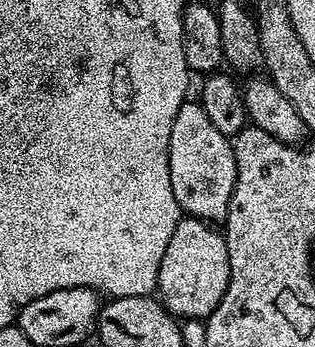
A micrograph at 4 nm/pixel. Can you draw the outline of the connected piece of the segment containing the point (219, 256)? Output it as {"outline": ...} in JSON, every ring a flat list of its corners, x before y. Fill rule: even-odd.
{"outline":[[183,216,170,231,164,259,160,259,157,296,172,316,201,322,212,315,228,291,230,264,225,236,199,217]]}

